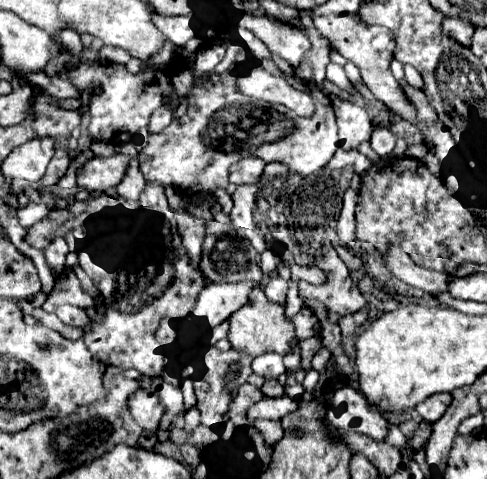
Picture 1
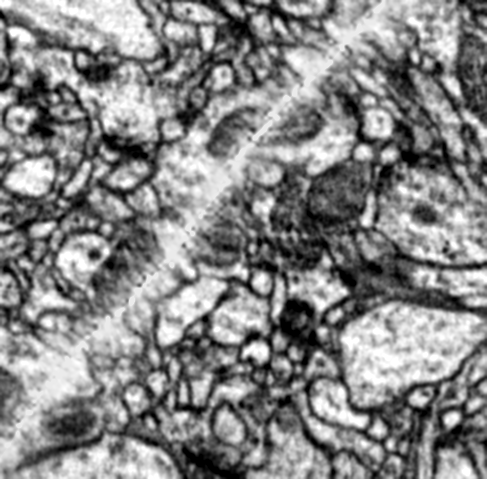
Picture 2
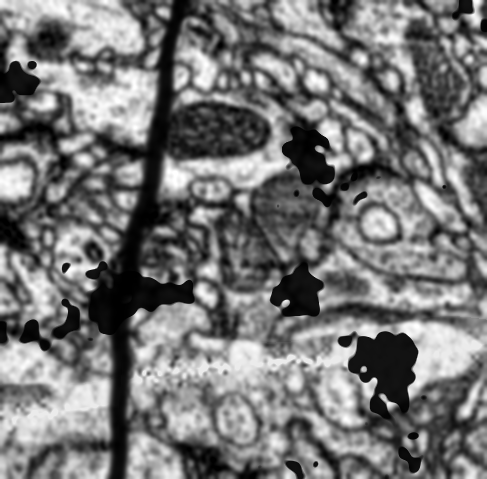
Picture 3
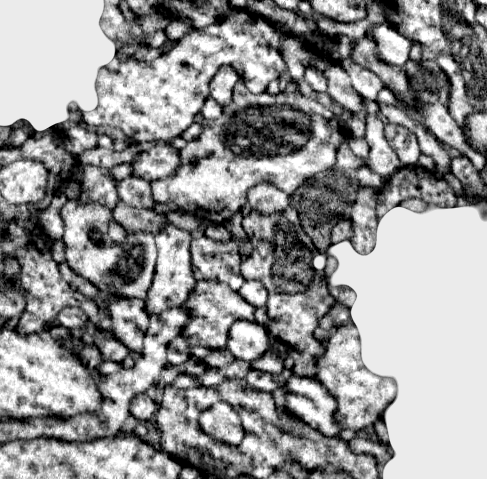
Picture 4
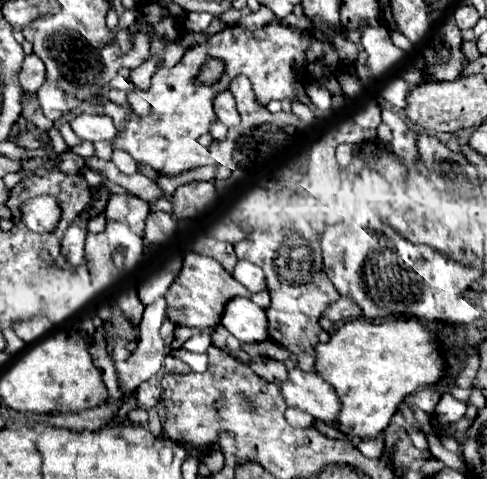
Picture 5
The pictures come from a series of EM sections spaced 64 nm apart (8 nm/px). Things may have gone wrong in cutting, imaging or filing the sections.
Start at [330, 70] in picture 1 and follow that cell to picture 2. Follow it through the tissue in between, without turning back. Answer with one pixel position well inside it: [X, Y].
[363, 78]

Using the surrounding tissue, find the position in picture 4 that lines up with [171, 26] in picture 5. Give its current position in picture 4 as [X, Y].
[172, 13]

